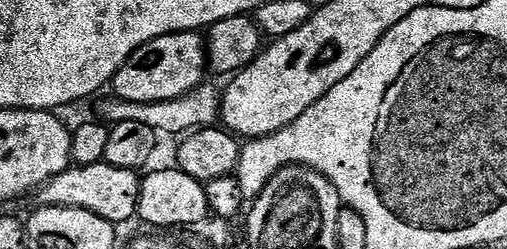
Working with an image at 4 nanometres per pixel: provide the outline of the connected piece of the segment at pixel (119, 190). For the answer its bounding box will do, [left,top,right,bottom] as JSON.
[38,162,140,226]

